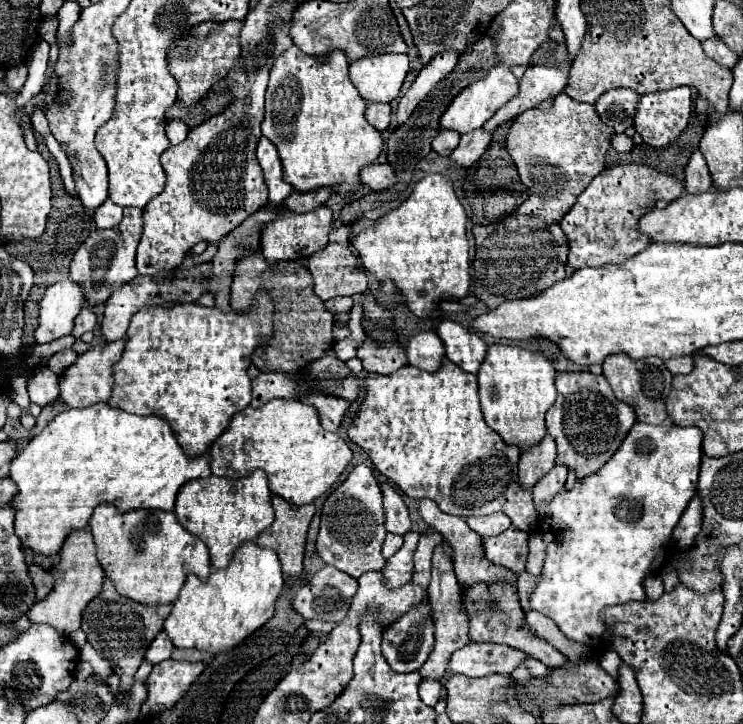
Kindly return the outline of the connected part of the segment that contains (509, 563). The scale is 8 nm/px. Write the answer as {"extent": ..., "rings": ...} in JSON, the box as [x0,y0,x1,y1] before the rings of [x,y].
{"extent":[482,527,528,573],"rings":[[[510,527],[496,537],[482,539],[484,557],[500,567],[510,569],[512,573],[522,573],[528,557],[528,533],[518,527]]]}

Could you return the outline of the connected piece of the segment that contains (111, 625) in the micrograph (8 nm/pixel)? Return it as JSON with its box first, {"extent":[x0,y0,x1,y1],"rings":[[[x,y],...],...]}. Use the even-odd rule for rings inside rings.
{"extent":[82,579,172,693],"rings":[[[110,579],[104,581],[102,593],[88,603],[84,617],[82,617],[82,631],[86,633],[88,643],[112,665],[114,673],[120,677],[118,693],[126,693],[132,687],[134,673],[140,667],[148,645],[162,631],[164,619],[170,615],[170,607],[172,605],[146,607],[132,599],[126,599],[114,589]]]}

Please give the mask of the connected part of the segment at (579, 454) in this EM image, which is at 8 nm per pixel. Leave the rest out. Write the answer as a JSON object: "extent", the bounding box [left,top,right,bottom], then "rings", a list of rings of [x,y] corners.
{"extent":[546,373,636,481],"rings":[[[560,373],[556,377],[556,391],[558,391],[558,399],[546,413],[546,429],[548,429],[548,435],[556,441],[556,449],[558,449],[556,465],[566,465],[568,469],[572,469],[576,473],[578,481],[582,481],[588,475],[596,473],[618,451],[618,447],[626,439],[628,431],[636,423],[636,415],[628,403],[622,403],[614,397],[608,381],[602,375]]]}

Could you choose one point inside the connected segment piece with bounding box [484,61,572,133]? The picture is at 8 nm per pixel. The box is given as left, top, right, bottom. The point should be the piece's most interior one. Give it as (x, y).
(539, 83)

